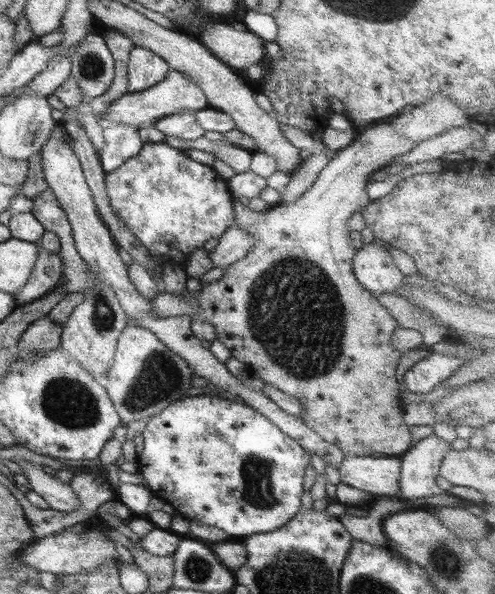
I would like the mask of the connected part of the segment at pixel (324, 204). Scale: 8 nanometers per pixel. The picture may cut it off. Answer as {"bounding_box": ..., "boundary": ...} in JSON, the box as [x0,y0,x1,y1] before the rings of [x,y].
{"bounding_box":[151,122,416,457],"boundary":[[[379,122],[367,126],[363,134],[359,134],[354,142],[344,148],[342,151],[333,153],[329,164],[318,174],[317,180],[311,185],[311,188],[299,198],[296,202],[289,205],[276,204],[270,206],[265,211],[251,211],[245,206],[245,202],[232,196],[233,211],[235,211],[235,222],[233,226],[241,227],[249,231],[249,235],[255,239],[255,246],[247,252],[245,258],[227,267],[225,274],[219,279],[209,283],[200,283],[199,288],[195,291],[187,289],[185,294],[171,294],[164,291],[152,298],[151,312],[159,318],[176,317],[181,315],[191,316],[191,320],[205,320],[210,322],[217,330],[217,340],[221,341],[231,352],[233,358],[237,358],[247,365],[249,373],[259,375],[266,384],[271,384],[275,388],[299,399],[305,407],[303,422],[311,427],[323,440],[335,444],[341,448],[345,457],[364,457],[372,454],[385,454],[386,456],[400,456],[413,448],[416,444],[409,430],[409,425],[405,424],[402,416],[402,404],[400,403],[401,392],[395,376],[395,370],[399,364],[400,357],[403,355],[393,349],[392,334],[398,327],[398,322],[389,314],[389,310],[379,302],[378,298],[371,294],[371,291],[365,290],[359,280],[353,274],[353,257],[356,253],[350,238],[349,220],[353,213],[358,212],[361,208],[368,206],[372,201],[367,195],[364,186],[370,180],[375,171],[379,171],[399,155],[409,152],[415,148],[416,143],[409,138],[404,138],[396,134],[394,127],[386,122]]]}

